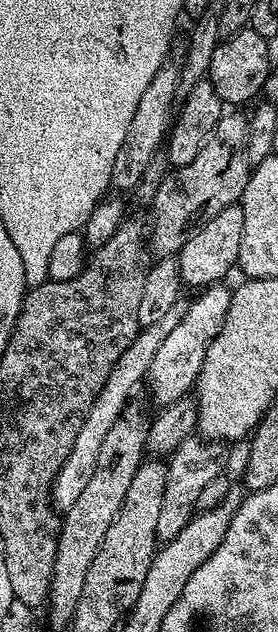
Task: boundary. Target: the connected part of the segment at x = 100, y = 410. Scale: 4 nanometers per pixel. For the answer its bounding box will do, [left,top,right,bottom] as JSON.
[52,301,187,512]

